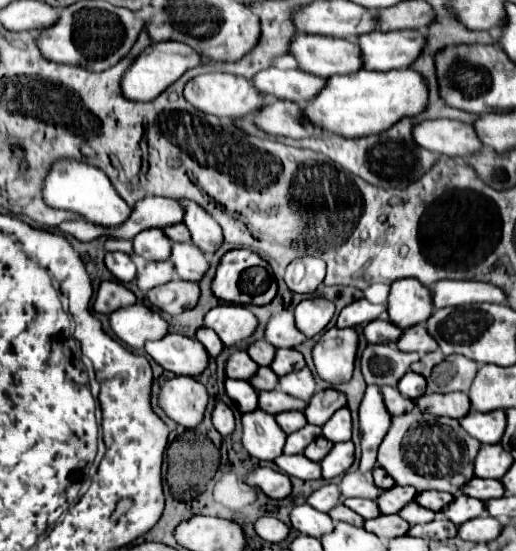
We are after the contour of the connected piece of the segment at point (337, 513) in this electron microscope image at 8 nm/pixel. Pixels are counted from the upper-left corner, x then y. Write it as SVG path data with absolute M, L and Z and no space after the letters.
M337 504L335 508L331 508L331 512L327 512L331 516L333 522L349 522L353 526L363 526L363 518L357 512L351 512L351 508L347 508L345 504Z

